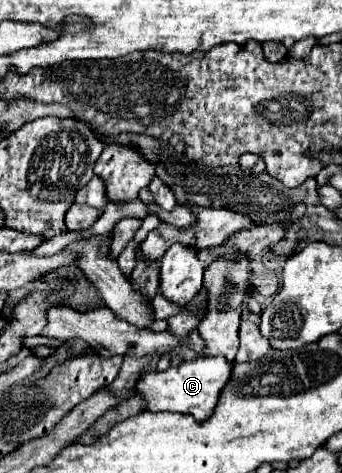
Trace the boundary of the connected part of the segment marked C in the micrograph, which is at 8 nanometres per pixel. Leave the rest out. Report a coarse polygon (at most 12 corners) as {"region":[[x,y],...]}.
{"region":[[223,356],[147,372],[147,412],[211,416],[231,364]]}

